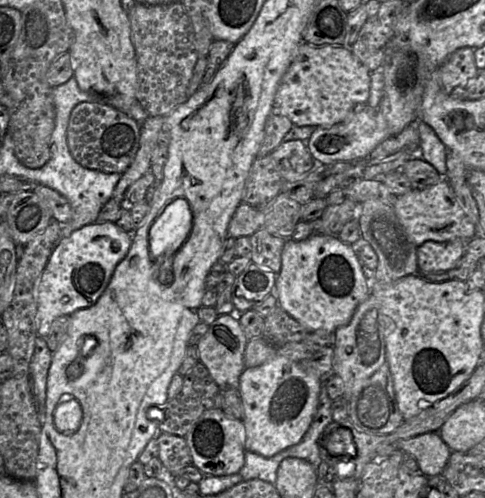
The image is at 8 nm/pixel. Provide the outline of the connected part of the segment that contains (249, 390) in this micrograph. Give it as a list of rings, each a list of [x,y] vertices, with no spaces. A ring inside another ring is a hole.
[[[277,353],[266,363],[245,368],[239,379],[238,392],[243,404],[243,422],[246,430],[245,449],[263,457],[272,457],[298,444],[309,429],[319,405],[321,381],[306,372],[299,362]]]

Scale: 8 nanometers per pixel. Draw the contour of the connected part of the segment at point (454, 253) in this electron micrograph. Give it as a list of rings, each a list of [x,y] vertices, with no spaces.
[[[426,241],[417,247],[418,270],[425,273],[447,272],[465,253],[466,241]]]

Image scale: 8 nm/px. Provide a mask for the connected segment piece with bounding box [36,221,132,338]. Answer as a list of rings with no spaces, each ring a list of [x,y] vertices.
[[[94,222],[62,237],[52,251],[37,285],[36,328],[38,336],[46,338],[53,321],[60,316],[93,306],[108,286],[117,264],[125,258],[132,243],[132,233],[120,229],[113,222]]]

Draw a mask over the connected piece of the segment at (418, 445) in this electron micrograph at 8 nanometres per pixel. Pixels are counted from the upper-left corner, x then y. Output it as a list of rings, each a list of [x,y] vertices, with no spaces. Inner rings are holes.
[[[438,432],[403,440],[398,443],[398,448],[415,457],[419,470],[424,476],[442,474],[452,451]]]

